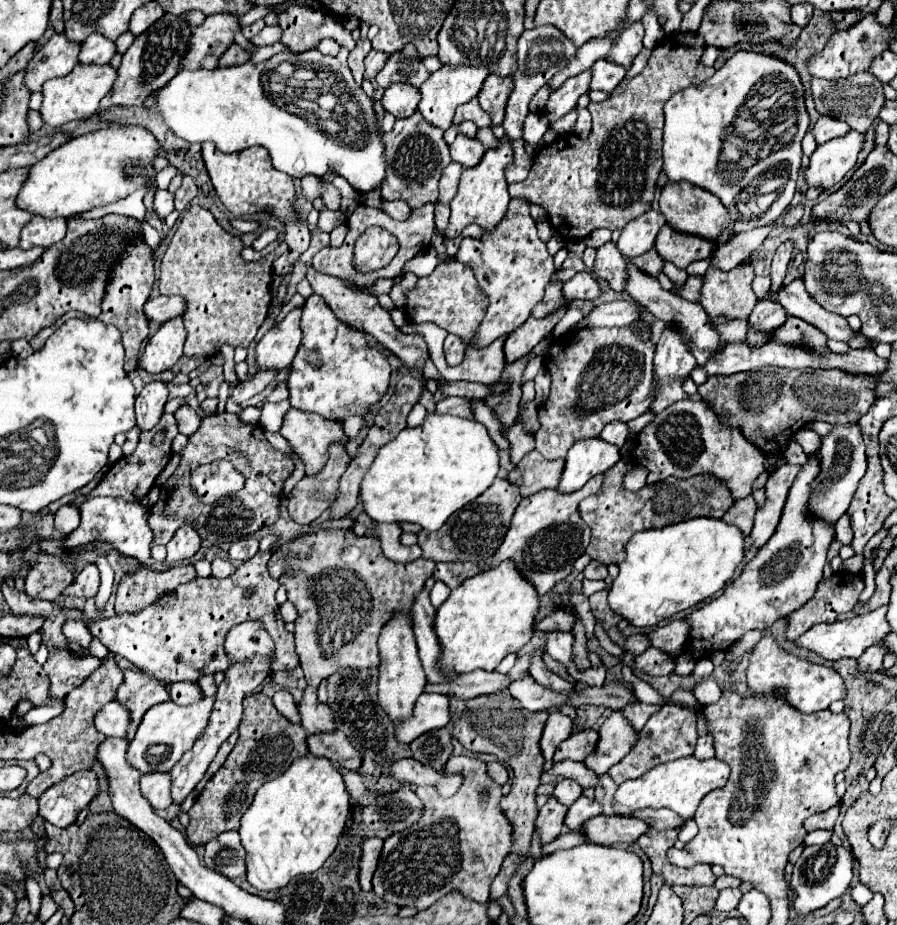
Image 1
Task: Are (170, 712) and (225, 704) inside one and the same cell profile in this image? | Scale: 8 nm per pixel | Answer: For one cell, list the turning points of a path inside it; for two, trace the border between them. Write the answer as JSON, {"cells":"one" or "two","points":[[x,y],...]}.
{"cells":"two","points":[[170,771],[172,771],[174,764],[194,746],[196,740],[202,735],[204,728],[208,725],[215,696]]}

